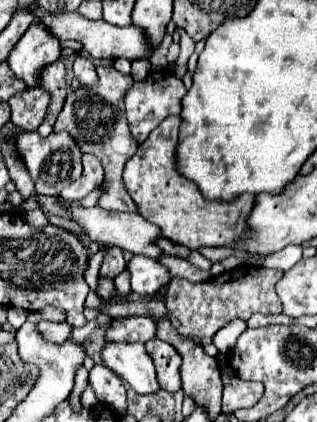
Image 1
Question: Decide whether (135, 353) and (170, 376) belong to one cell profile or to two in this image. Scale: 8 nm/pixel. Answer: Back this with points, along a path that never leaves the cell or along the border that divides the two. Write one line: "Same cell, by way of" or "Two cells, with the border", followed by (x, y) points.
Two cells, with the border (145, 344), (146, 350), (148, 351), (150, 358), (152, 358), (153, 360), (156, 376), (158, 377), (158, 382), (160, 383), (161, 389)

